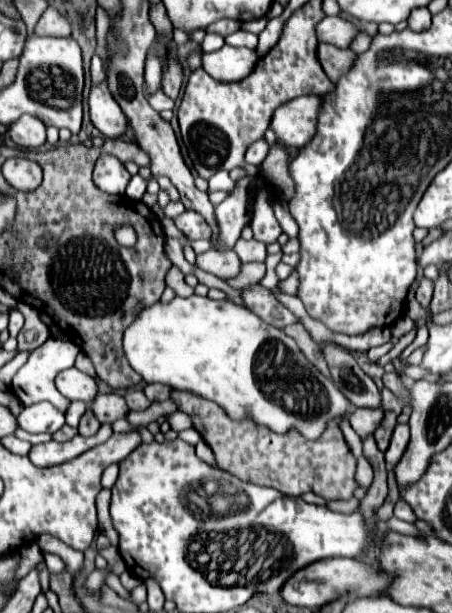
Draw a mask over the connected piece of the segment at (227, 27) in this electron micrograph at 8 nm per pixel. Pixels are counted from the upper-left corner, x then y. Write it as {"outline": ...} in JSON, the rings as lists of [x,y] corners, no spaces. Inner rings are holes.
{"outline":[[[218,19],[216,23],[212,23],[212,25],[206,27],[208,33],[218,33],[218,35],[222,35],[222,37],[234,33],[236,29],[238,29],[238,27],[236,27],[236,21],[234,21],[234,19]]]}

